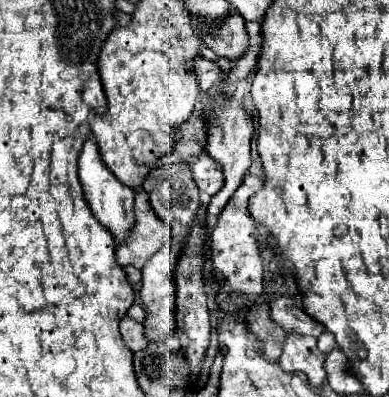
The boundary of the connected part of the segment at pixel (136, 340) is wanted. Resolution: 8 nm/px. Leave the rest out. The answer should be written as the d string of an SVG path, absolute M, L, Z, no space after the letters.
M124 317L120 321L120 335L122 335L126 347L132 349L134 353L146 349L146 345L148 345L148 341L144 337L144 331L142 331L142 325L138 321L130 319L130 317Z

